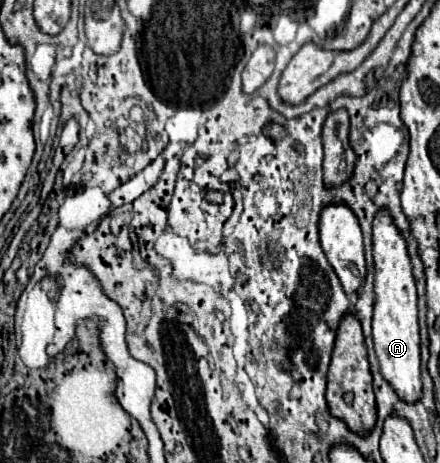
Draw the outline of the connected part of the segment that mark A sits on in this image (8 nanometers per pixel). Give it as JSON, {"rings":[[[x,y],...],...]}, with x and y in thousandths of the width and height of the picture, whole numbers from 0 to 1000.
{"rings":[[[866,454],[848,475],[848,557],[852,557],[852,674],[848,743],[866,812],[893,834],[902,855],[925,873],[957,864],[961,825],[952,799],[952,704],[948,704],[948,626],[911,501],[893,488],[889,467]]]}

